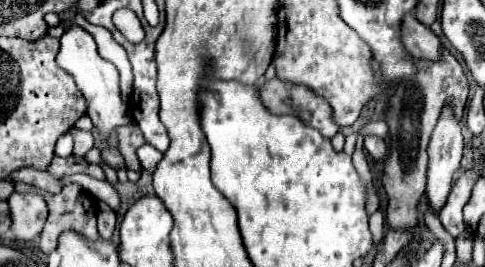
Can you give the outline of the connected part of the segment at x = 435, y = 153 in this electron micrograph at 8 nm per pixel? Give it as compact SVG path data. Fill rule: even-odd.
M449 100L447 106L443 108L443 114L437 122L437 128L431 136L431 144L429 144L429 172L427 172L427 198L429 204L435 210L441 210L451 186L453 186L453 176L459 170L459 162L463 156L463 136L461 136L461 124L459 120L455 120L455 112L453 112L453 102Z

